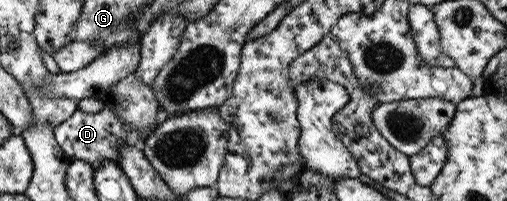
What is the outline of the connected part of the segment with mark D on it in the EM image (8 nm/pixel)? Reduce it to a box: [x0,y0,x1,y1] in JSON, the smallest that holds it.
[54,107,141,170]

